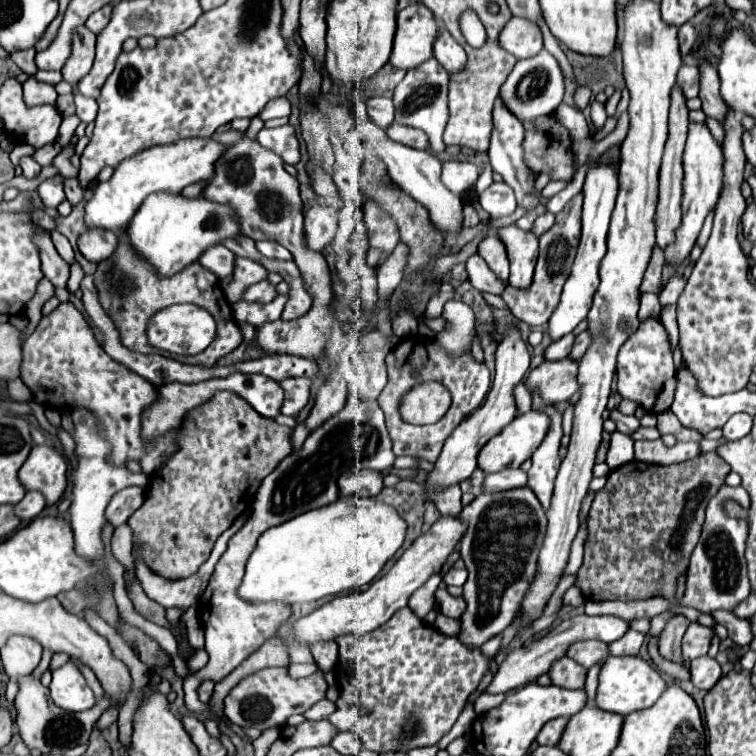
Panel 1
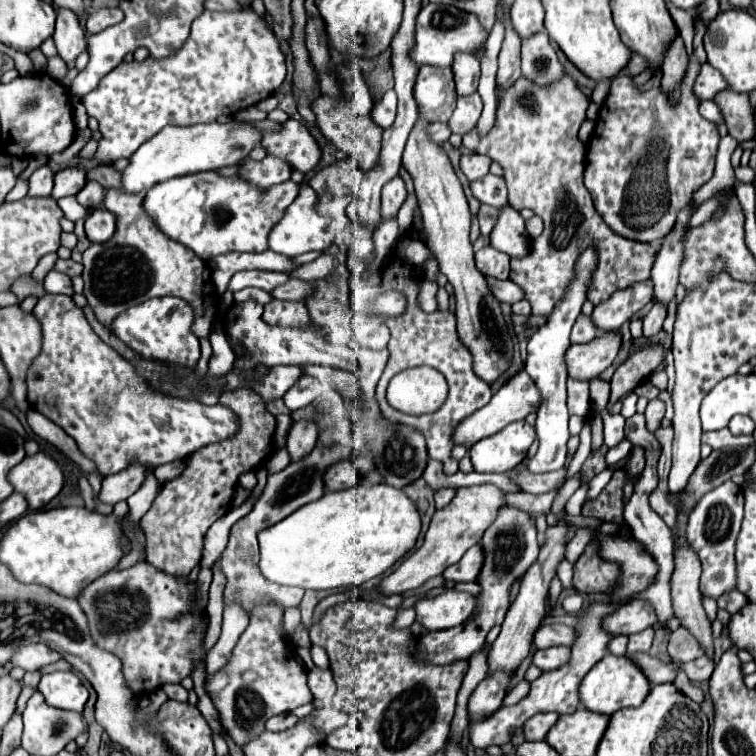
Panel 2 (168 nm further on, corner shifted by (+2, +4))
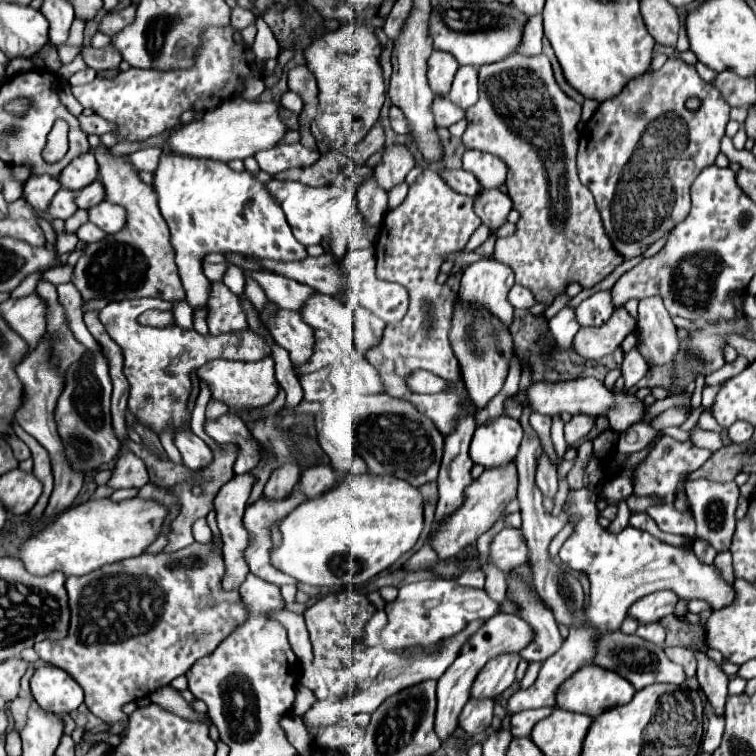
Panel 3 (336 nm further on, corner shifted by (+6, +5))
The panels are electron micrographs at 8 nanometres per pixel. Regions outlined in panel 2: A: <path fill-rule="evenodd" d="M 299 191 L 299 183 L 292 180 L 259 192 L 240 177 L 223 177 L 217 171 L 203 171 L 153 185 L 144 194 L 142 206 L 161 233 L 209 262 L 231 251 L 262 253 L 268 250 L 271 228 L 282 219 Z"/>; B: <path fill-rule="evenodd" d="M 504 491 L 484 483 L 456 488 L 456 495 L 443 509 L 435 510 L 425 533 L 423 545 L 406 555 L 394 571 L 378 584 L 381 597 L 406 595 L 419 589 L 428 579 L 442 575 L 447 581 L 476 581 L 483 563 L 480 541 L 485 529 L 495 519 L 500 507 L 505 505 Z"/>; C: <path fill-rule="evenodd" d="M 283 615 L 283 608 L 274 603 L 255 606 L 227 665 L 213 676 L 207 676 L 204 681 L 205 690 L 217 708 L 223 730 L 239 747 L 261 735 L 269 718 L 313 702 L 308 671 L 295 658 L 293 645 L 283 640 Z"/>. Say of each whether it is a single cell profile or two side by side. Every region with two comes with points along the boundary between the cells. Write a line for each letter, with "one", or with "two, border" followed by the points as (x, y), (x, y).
A: one
B: two, border (479, 544), (473, 544), (442, 574)
C: one

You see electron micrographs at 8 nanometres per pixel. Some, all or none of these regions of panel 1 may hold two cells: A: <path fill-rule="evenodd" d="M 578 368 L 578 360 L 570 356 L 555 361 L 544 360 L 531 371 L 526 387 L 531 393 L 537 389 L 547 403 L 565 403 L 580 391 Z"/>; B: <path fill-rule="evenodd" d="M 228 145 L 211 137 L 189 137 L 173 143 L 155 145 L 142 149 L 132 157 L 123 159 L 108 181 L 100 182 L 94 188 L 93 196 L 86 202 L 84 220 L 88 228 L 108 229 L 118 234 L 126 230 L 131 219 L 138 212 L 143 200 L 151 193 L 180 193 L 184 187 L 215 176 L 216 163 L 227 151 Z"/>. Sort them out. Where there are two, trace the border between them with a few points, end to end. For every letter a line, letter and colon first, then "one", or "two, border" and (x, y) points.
A: one
B: one

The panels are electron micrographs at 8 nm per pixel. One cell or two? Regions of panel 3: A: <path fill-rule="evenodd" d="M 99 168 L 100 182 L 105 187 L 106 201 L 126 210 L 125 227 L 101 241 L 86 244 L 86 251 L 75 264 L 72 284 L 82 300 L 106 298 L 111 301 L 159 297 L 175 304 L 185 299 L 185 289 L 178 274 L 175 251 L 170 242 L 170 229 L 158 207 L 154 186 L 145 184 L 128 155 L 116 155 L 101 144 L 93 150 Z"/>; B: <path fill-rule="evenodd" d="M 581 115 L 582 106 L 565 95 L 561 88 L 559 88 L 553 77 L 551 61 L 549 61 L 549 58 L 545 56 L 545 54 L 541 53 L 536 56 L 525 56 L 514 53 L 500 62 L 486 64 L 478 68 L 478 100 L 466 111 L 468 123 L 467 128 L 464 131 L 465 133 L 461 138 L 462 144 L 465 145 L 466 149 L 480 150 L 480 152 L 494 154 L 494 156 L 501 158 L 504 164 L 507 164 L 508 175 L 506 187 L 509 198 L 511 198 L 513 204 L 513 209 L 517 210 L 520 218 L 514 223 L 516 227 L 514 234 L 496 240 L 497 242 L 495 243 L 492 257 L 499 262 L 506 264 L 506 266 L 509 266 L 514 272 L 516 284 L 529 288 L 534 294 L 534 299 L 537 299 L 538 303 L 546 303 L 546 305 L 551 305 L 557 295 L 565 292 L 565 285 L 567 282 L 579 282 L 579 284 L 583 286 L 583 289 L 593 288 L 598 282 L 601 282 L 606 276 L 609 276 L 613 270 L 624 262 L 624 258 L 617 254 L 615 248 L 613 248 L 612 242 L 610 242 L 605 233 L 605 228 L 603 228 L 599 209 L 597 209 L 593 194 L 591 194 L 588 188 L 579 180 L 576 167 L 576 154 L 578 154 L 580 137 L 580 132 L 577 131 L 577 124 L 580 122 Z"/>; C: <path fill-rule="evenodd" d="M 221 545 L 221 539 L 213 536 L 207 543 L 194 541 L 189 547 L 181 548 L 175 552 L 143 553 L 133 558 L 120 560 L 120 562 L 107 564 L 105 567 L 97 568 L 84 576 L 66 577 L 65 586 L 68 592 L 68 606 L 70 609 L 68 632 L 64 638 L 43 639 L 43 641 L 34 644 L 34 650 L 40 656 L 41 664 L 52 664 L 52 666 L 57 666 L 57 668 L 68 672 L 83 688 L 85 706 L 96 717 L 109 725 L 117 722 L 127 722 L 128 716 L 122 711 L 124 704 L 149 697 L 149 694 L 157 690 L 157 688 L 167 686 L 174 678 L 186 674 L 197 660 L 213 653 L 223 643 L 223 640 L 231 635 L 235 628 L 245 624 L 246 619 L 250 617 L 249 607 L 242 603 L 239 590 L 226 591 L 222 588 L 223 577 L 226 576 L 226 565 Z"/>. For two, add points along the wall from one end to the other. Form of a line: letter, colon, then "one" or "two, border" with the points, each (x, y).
A: one
B: one
C: one

